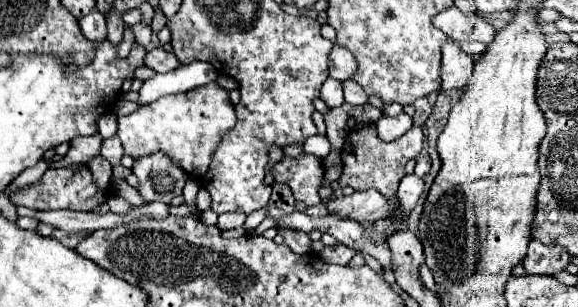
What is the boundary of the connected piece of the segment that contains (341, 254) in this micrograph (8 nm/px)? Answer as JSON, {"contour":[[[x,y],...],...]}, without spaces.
{"contour":[[[337,243],[335,247],[325,247],[319,255],[325,263],[337,263],[337,265],[347,265],[351,261],[351,257],[355,255],[357,251],[343,245],[343,243]]]}

